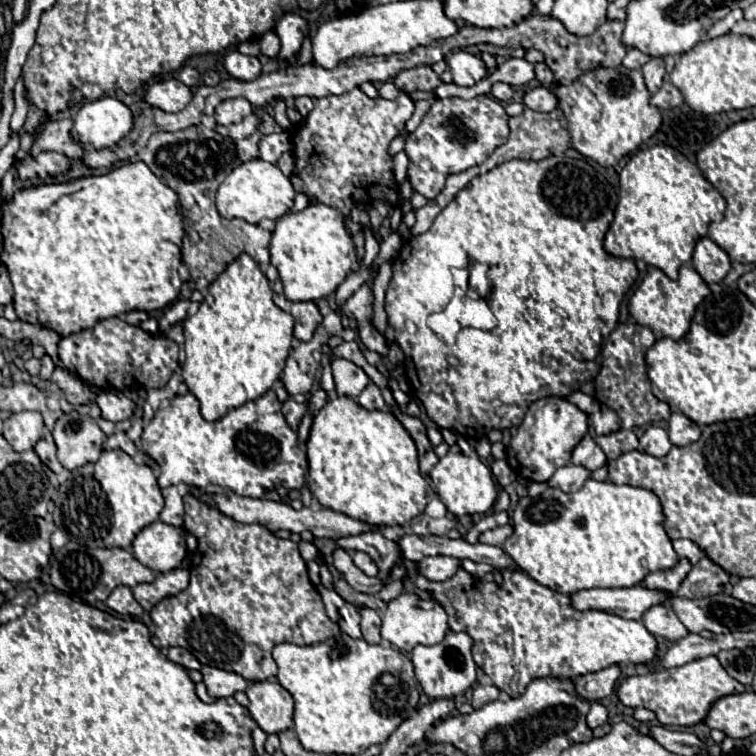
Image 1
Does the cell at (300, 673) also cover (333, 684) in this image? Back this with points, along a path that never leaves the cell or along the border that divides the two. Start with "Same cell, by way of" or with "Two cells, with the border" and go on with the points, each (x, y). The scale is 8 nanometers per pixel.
Same cell, by way of (315, 694)

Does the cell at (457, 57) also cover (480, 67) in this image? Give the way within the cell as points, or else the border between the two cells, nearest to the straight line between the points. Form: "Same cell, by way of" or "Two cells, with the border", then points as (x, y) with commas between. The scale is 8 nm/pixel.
Same cell, by way of (469, 60)

